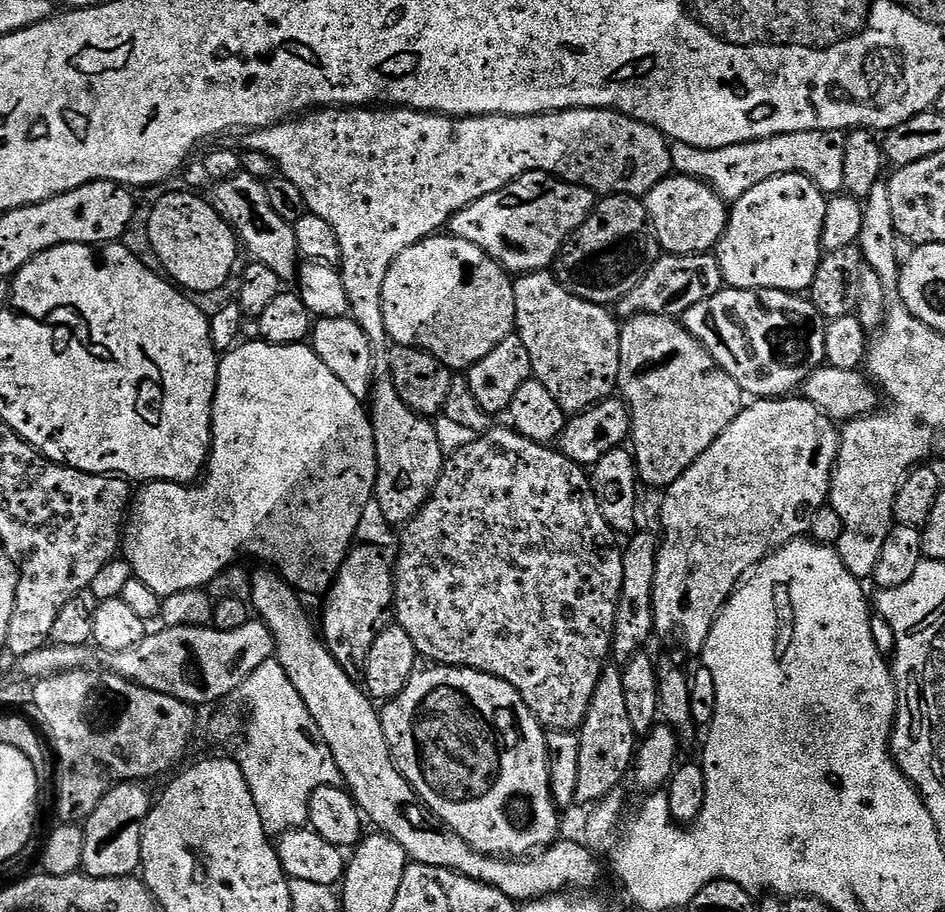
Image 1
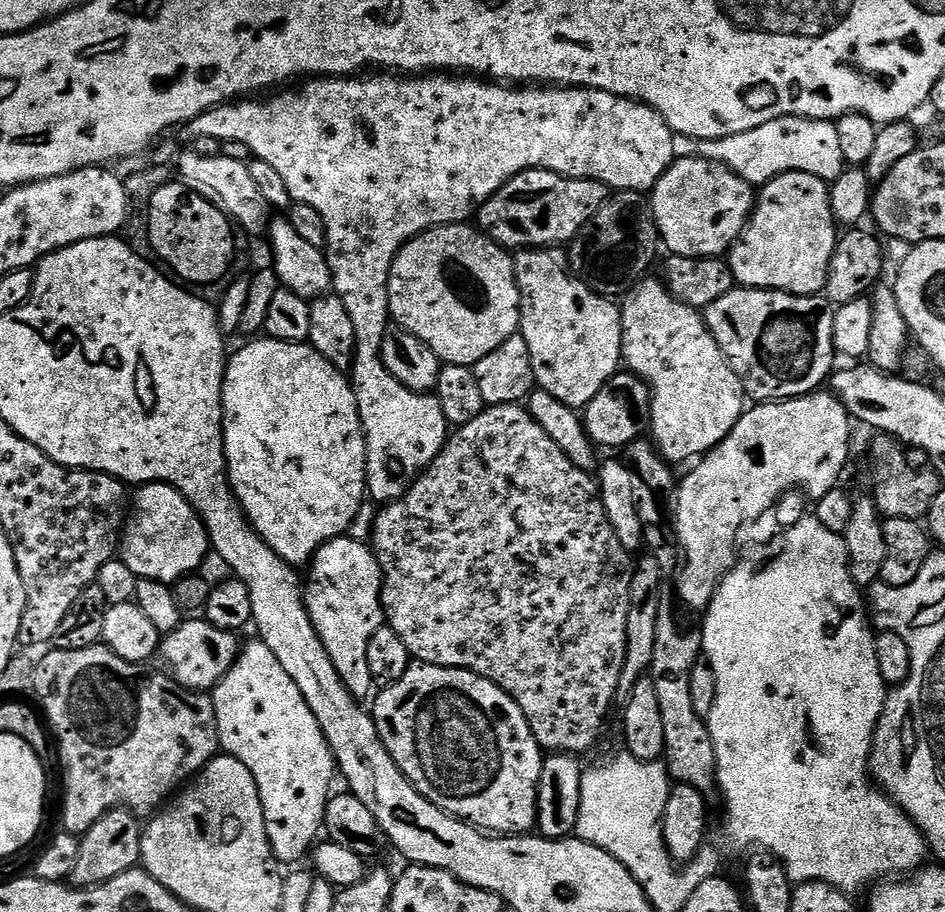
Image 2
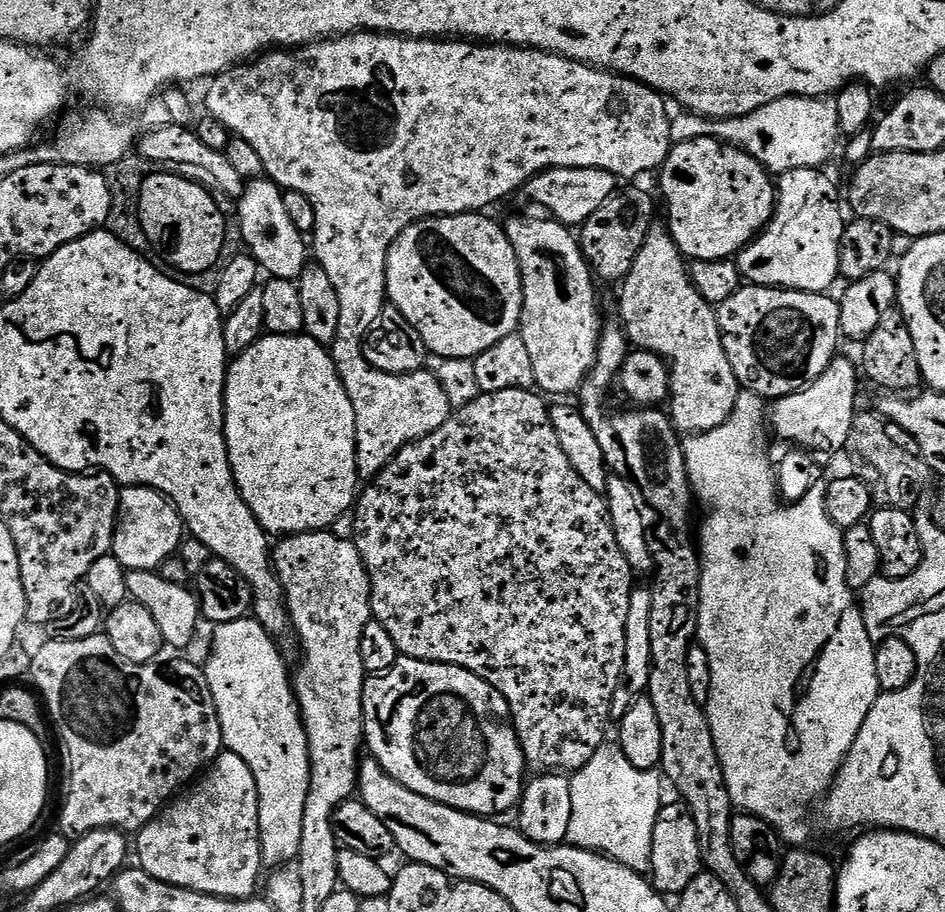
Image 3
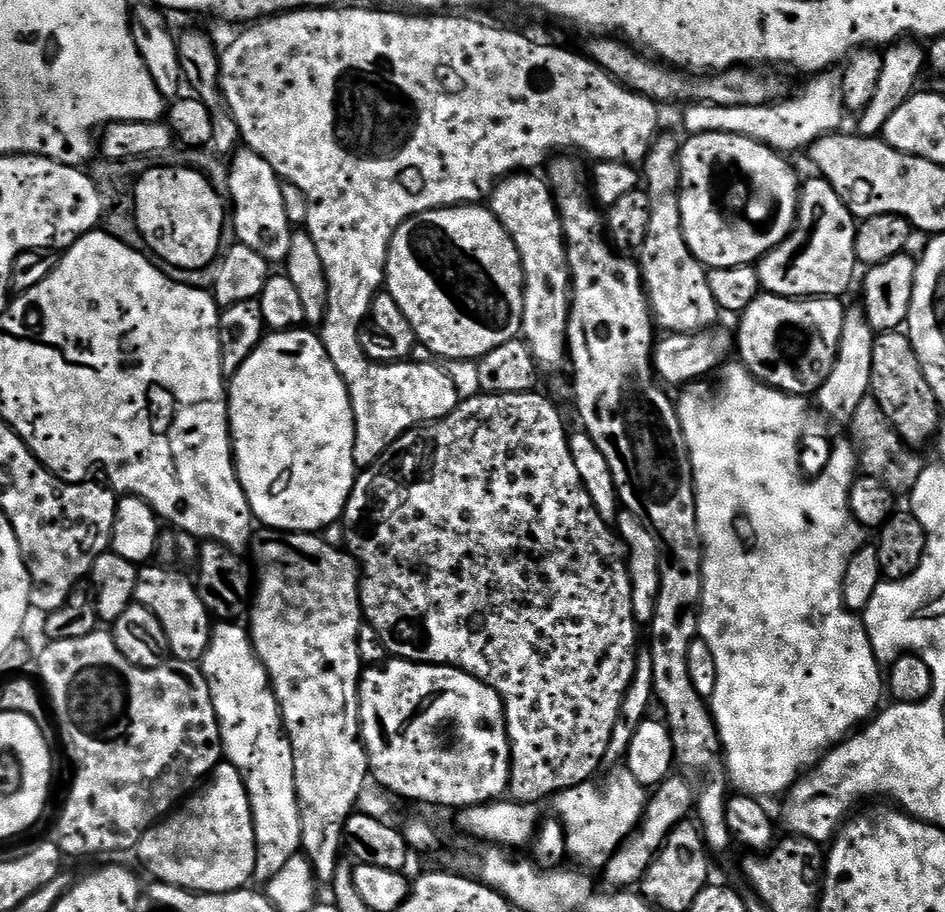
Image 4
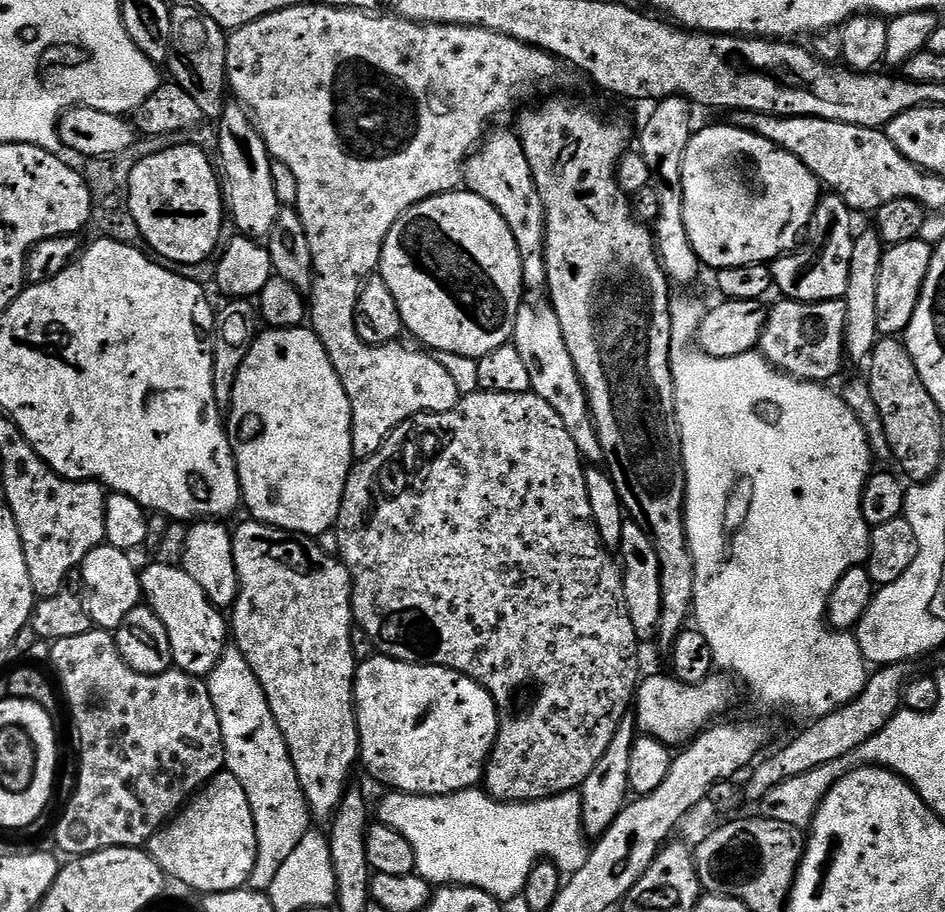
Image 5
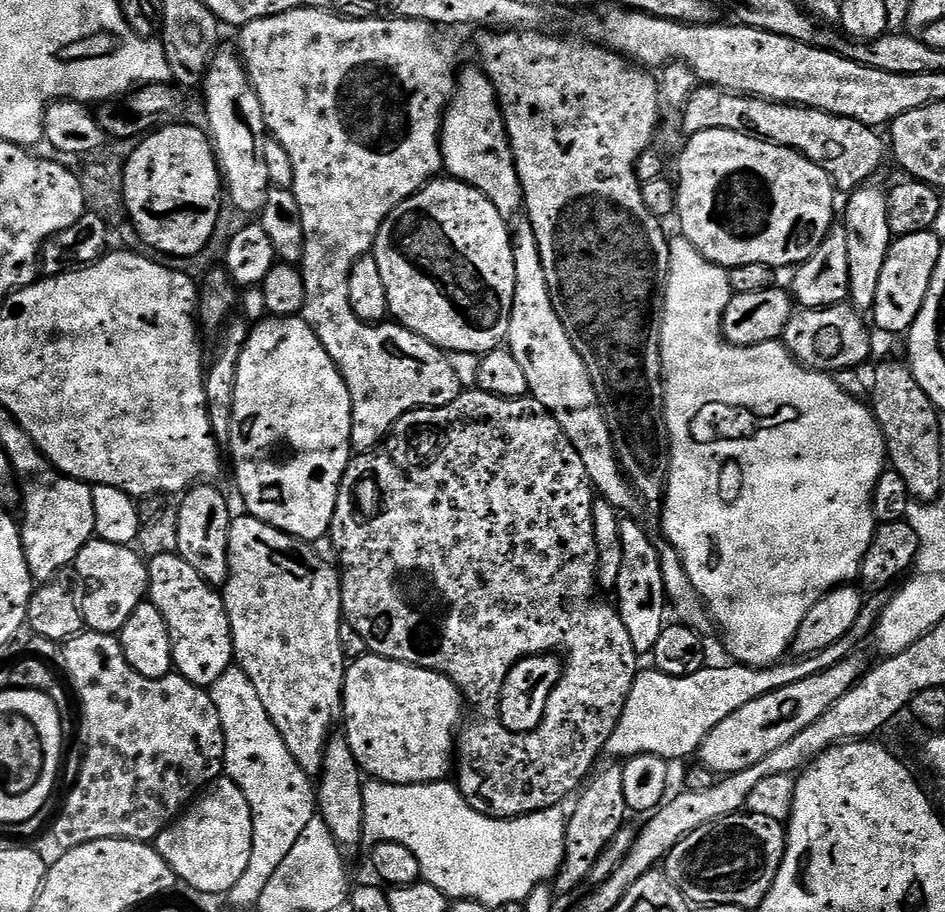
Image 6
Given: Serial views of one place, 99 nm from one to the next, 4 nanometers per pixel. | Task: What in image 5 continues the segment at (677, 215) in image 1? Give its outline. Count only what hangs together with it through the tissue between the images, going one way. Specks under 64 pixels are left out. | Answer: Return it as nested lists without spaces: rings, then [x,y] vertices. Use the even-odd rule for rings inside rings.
[[[728,122],[704,128],[701,132],[699,129],[693,135],[682,162],[682,194],[690,246],[694,246],[701,265],[708,267],[709,264],[712,270],[719,270],[730,266],[768,264],[796,251],[820,201],[822,185],[797,156],[756,132]]]

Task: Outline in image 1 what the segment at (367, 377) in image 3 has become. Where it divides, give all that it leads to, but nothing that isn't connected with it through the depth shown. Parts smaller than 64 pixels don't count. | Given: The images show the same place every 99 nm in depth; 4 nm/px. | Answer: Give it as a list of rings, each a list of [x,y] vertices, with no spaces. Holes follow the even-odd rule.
[[[333,106],[327,110],[312,110],[299,118],[289,118],[281,123],[272,124],[268,128],[257,128],[249,131],[244,140],[243,147],[254,151],[264,152],[273,160],[279,175],[285,176],[294,186],[298,186],[298,194],[302,194],[304,207],[311,215],[324,219],[334,229],[338,236],[340,247],[340,263],[338,271],[342,278],[342,286],[346,286],[346,298],[350,298],[350,315],[353,320],[362,326],[362,334],[370,340],[372,353],[374,354],[374,374],[372,375],[372,395],[370,397],[370,415],[372,417],[372,429],[374,430],[374,446],[376,447],[376,491],[374,499],[382,508],[386,516],[386,522],[392,526],[408,524],[422,510],[425,502],[432,496],[434,486],[444,469],[446,453],[438,442],[434,423],[427,416],[419,416],[398,394],[398,390],[392,381],[392,375],[388,369],[388,350],[390,341],[386,322],[382,318],[382,286],[386,282],[386,274],[390,266],[410,246],[414,246],[420,240],[428,236],[435,236],[441,231],[440,228],[449,223],[458,210],[478,202],[486,194],[494,194],[494,190],[502,190],[511,180],[517,180],[524,172],[547,172],[553,178],[567,180],[569,184],[581,184],[591,188],[597,194],[619,194],[621,196],[645,197],[648,191],[658,182],[662,182],[673,171],[672,149],[669,141],[654,126],[644,124],[640,120],[632,120],[626,114],[615,112],[612,108],[571,108],[561,112],[543,112],[541,116],[446,116],[438,112],[424,112],[417,108],[405,108],[403,106]]]

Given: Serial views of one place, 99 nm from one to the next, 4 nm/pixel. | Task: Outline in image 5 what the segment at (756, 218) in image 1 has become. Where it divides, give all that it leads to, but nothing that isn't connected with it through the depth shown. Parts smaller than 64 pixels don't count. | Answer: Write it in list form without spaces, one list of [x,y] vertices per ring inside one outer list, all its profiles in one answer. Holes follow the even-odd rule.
[[[821,195],[803,243],[796,251],[771,261],[772,283],[775,291],[781,292],[781,297],[801,300],[804,304],[844,299],[846,282],[850,282],[850,262],[856,241],[854,231],[852,232],[852,219],[854,213],[841,196]]]

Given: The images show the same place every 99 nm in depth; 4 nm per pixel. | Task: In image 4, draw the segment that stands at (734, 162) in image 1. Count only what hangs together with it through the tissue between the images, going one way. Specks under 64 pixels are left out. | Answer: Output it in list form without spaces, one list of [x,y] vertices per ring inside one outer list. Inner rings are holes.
[[[829,70],[817,75],[800,93],[789,95],[775,104],[762,106],[718,106],[717,104],[689,103],[684,112],[685,133],[725,132],[738,134],[762,142],[781,154],[803,153],[818,138],[841,131],[846,117],[842,94],[843,71]]]

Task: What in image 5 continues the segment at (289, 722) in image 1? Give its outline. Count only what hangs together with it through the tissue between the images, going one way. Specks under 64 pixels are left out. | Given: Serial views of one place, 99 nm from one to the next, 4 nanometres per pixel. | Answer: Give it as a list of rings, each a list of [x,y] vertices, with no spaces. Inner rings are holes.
[[[225,647],[222,658],[218,658],[218,666],[214,666],[212,673],[206,677],[206,683],[222,726],[224,763],[227,771],[242,782],[242,790],[246,790],[246,798],[254,814],[258,846],[248,884],[253,892],[267,893],[278,870],[286,863],[286,858],[290,858],[294,846],[298,846],[298,842],[302,842],[304,835],[310,831],[308,803],[282,738],[282,730],[278,730],[278,722],[274,722],[266,694],[239,648]]]

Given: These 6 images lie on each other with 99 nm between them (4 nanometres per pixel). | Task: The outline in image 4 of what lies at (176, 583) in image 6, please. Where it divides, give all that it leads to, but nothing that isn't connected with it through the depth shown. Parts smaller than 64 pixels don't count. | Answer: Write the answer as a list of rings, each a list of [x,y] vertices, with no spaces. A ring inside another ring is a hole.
[[[141,567],[136,573],[135,603],[146,606],[146,610],[150,610],[150,614],[154,614],[158,622],[162,622],[162,630],[166,630],[169,653],[182,662],[196,664],[206,654],[214,620],[209,616],[195,583],[176,571],[178,570],[171,567]]]

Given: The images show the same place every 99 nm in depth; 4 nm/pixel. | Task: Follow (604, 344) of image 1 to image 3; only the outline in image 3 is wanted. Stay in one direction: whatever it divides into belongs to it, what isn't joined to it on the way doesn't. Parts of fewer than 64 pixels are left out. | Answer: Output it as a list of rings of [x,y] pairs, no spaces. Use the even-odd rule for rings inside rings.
[[[520,216],[506,224],[522,274],[524,305],[518,334],[530,353],[536,388],[549,397],[556,396],[552,398],[568,398],[571,392],[579,393],[596,364],[602,331],[600,308],[596,305],[597,281],[573,229],[551,218],[543,219]]]

